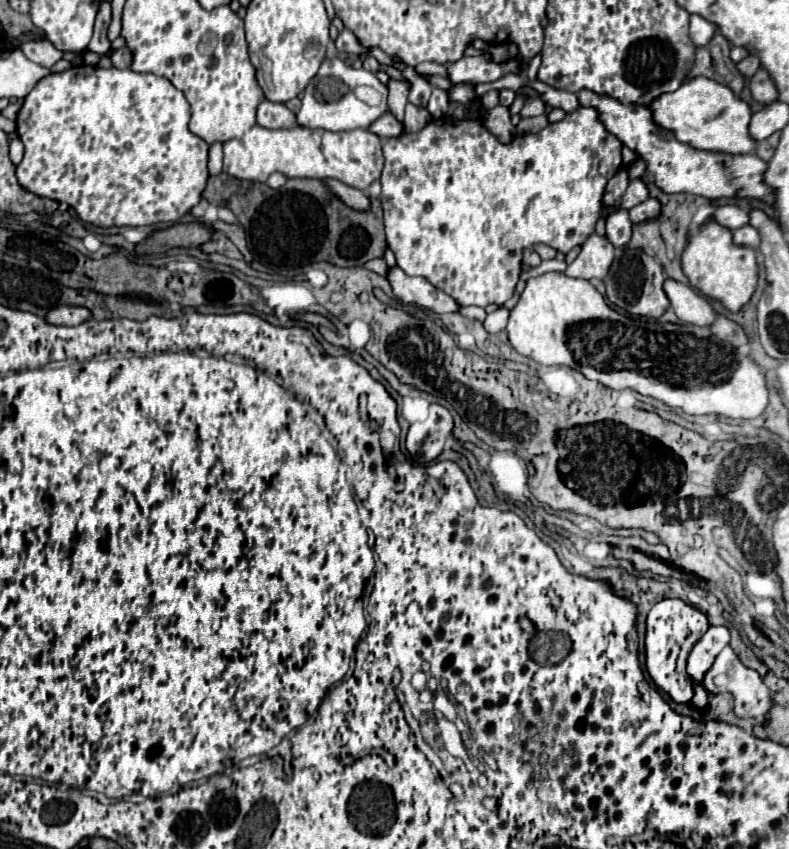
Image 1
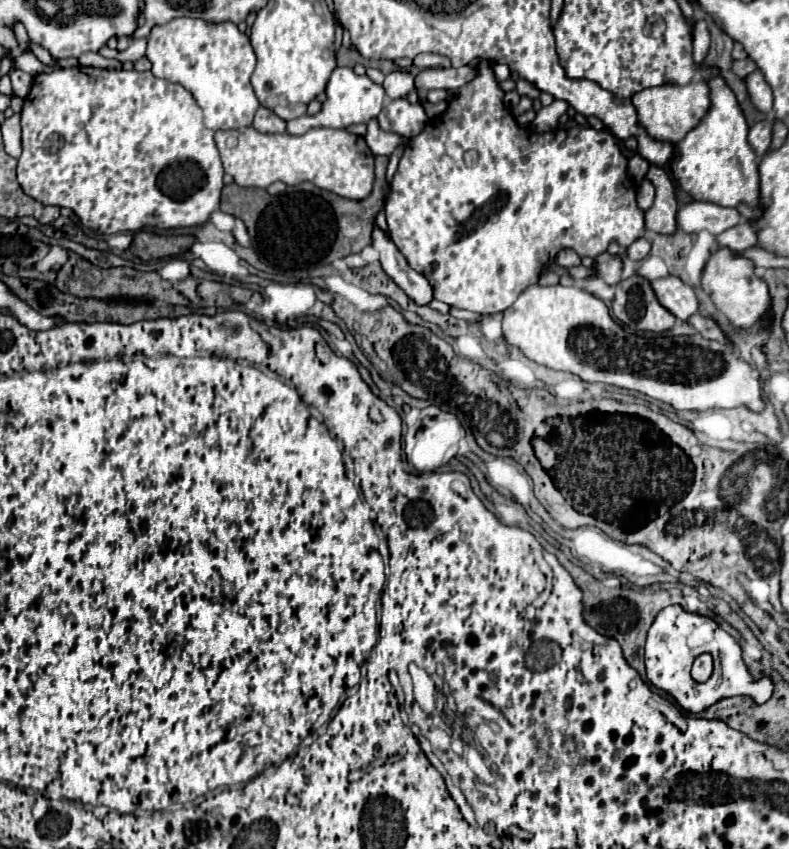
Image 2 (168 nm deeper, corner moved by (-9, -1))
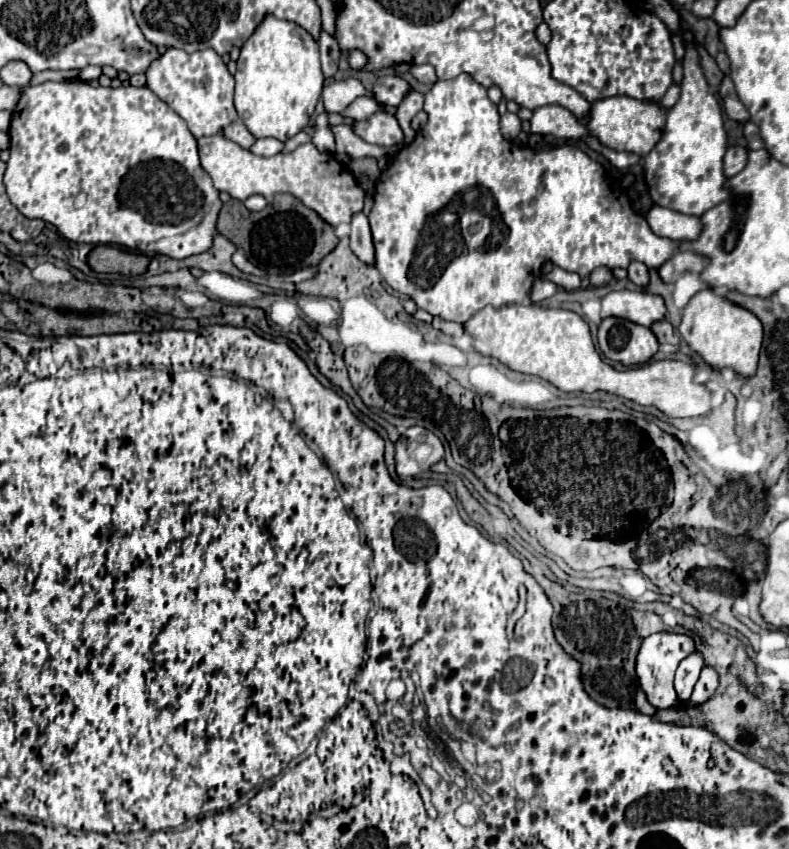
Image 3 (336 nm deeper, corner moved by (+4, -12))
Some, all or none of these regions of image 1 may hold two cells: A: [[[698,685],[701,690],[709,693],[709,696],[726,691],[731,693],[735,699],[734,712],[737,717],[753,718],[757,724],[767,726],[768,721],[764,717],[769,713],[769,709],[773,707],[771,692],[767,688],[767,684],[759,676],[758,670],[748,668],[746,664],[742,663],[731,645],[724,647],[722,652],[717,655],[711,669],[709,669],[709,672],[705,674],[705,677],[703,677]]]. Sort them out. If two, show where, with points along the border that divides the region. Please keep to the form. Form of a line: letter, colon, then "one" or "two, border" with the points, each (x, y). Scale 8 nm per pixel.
A: one

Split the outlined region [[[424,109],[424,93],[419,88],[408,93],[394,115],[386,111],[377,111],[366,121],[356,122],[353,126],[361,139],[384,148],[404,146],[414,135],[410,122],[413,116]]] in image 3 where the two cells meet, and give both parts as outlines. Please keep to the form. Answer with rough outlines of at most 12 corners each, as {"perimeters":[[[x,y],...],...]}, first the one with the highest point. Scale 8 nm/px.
{"perimeters":[[[419,88],[408,93],[398,106],[399,125],[407,136],[415,133],[410,125],[413,116],[423,109],[424,93]],[[377,111],[353,126],[361,139],[384,148],[407,138],[395,115]]]}

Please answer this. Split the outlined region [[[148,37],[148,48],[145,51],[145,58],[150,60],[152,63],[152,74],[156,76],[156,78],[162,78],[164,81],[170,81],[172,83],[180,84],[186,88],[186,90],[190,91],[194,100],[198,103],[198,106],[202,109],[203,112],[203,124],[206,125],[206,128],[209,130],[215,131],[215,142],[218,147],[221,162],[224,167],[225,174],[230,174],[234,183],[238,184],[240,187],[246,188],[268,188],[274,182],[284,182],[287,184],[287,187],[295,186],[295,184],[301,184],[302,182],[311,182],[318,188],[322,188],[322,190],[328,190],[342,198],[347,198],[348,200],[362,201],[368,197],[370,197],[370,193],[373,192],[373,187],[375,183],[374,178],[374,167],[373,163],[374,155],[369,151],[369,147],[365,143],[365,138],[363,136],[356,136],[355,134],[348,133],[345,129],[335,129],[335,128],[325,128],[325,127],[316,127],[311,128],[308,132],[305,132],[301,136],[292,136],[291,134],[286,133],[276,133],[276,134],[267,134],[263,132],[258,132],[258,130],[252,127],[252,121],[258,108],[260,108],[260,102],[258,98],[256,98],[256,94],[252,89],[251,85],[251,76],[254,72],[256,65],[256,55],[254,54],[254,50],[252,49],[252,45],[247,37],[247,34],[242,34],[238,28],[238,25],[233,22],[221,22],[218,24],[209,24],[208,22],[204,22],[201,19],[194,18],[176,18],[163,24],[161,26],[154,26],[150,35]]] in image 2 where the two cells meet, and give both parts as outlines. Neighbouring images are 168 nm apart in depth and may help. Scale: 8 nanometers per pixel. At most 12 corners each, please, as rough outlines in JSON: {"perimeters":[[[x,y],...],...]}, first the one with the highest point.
{"perimeters":[[[233,22],[154,26],[152,74],[212,131],[252,127],[256,55]],[[215,131],[240,187],[311,182],[355,201],[373,192],[363,136]]]}

